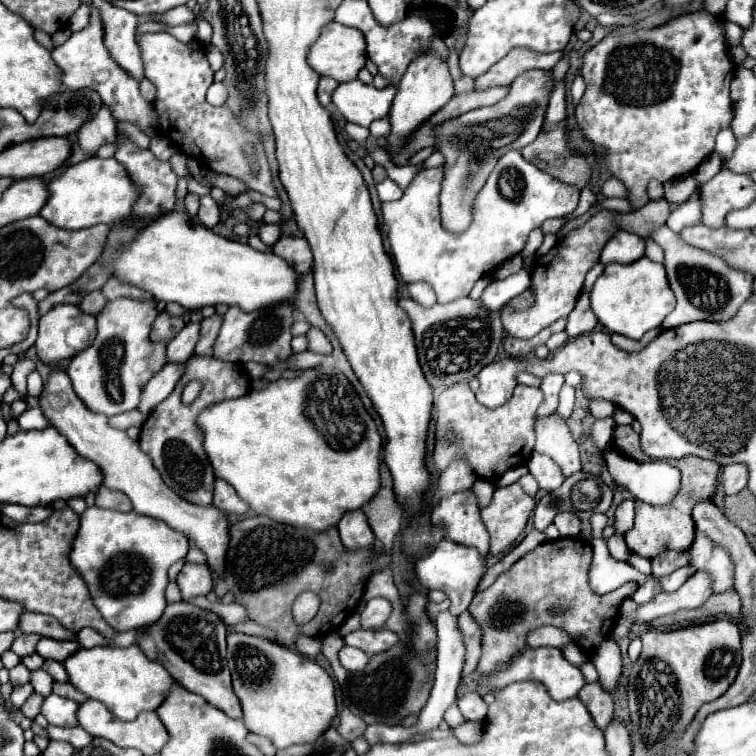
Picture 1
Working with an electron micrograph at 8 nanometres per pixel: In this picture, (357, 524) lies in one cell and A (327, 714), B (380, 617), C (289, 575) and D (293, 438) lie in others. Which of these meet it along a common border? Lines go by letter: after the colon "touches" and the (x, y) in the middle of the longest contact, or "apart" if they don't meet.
A: apart
B: apart
C: touches (346, 546)
D: touches (344, 513)

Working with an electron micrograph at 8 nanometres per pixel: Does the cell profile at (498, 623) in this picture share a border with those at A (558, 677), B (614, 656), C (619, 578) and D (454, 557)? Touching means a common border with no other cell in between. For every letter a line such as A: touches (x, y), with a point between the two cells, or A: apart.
A: touches (506, 664)
B: touches (600, 643)
C: touches (588, 576)
D: touches (471, 600)

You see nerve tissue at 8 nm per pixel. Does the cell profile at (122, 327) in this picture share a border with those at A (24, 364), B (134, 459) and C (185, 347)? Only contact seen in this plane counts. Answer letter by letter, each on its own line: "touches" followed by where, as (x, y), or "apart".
A: apart
B: touches (82, 399)
C: touches (165, 352)

